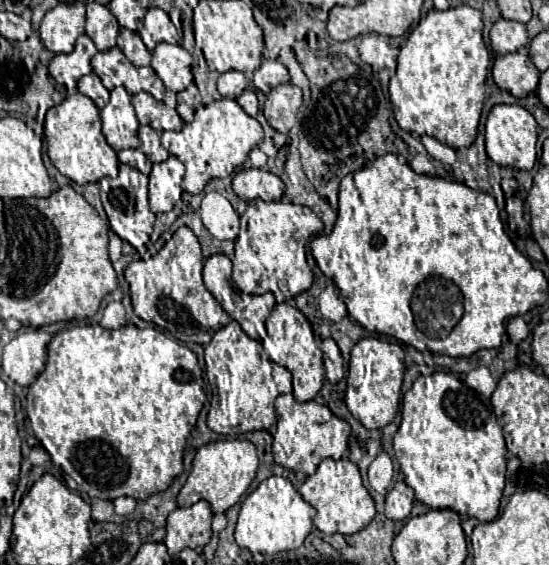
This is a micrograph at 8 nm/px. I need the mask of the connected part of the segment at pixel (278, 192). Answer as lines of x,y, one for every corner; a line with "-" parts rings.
260,168
236,172
232,178
232,188
242,202
252,202
256,198
264,202
274,202
280,200
284,194
282,180
276,174

